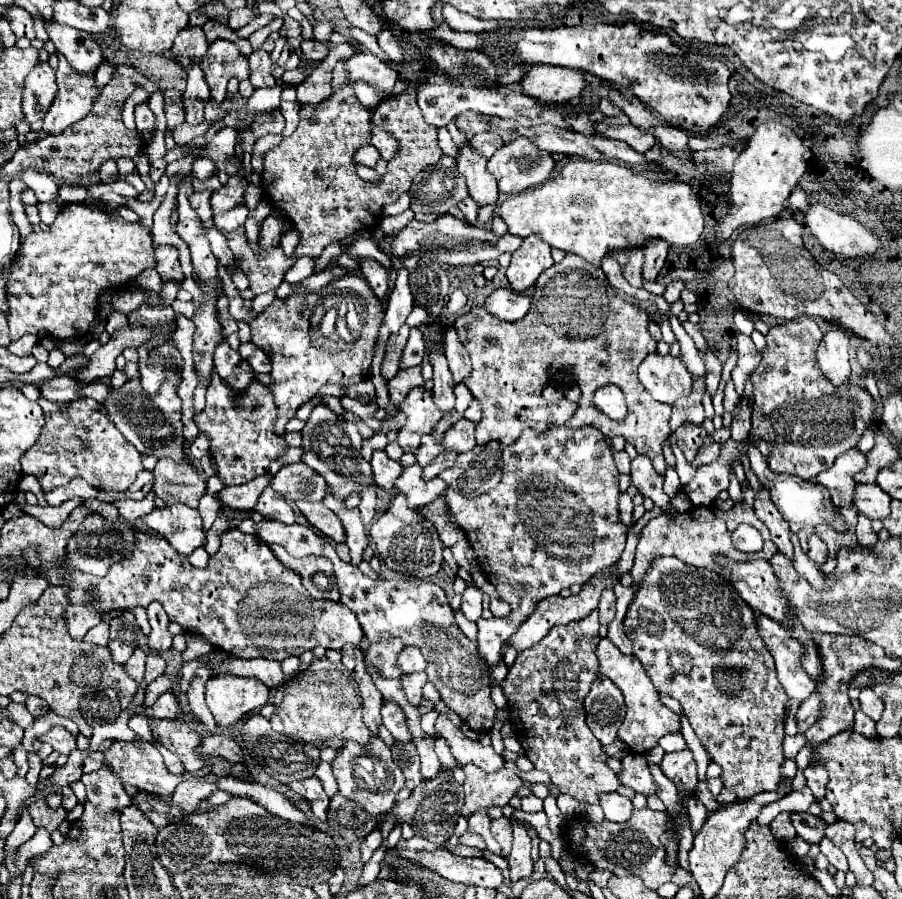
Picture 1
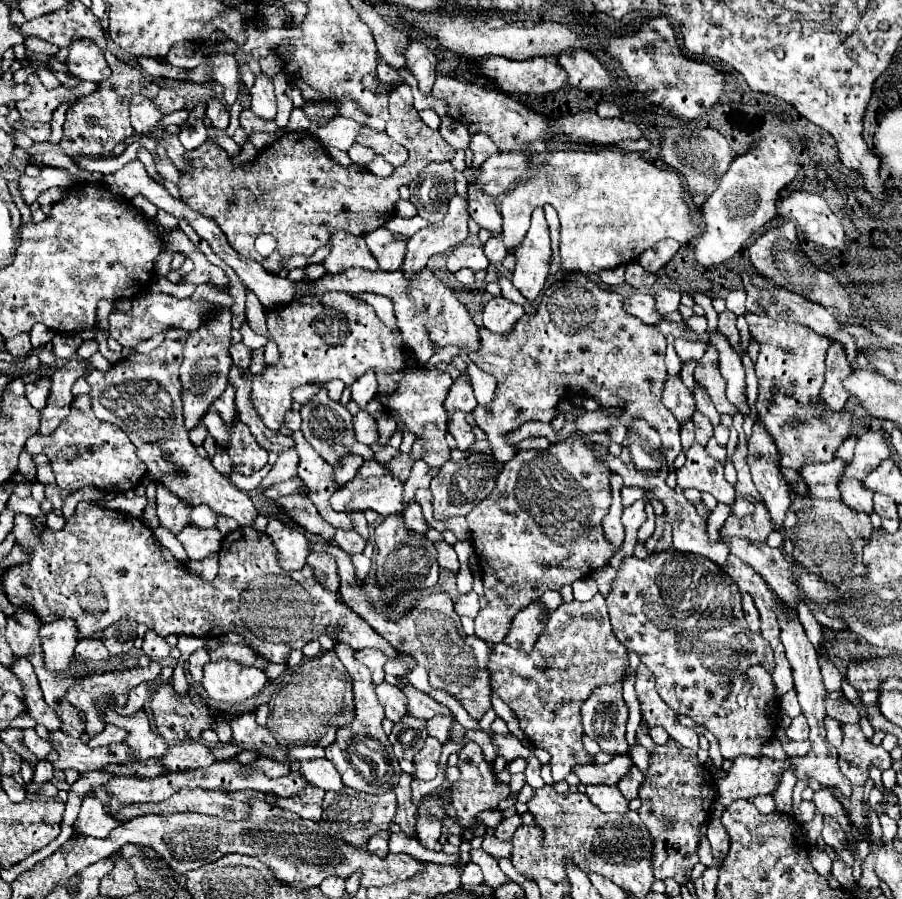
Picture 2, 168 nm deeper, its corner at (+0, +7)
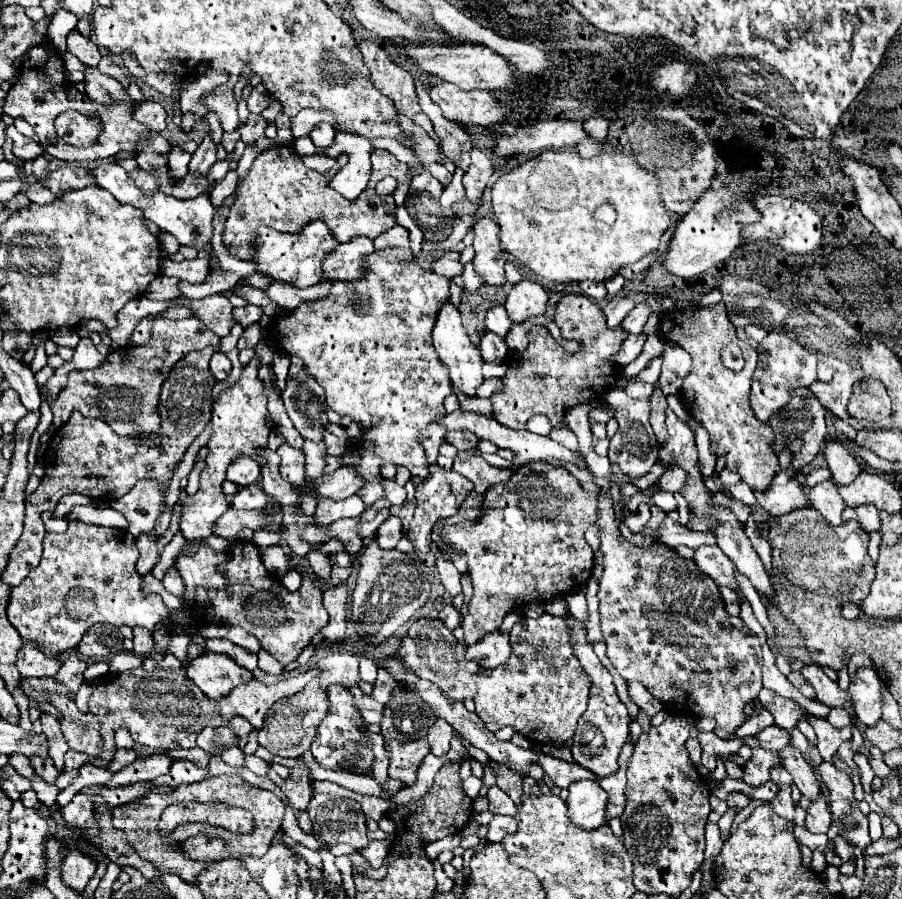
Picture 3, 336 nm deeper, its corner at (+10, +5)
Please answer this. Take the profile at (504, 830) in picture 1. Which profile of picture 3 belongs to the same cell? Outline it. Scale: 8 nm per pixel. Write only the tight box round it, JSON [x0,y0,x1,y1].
[486,815,516,843]

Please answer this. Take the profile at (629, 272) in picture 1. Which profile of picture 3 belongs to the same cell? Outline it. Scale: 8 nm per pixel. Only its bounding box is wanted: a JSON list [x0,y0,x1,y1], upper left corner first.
[580,281,608,301]

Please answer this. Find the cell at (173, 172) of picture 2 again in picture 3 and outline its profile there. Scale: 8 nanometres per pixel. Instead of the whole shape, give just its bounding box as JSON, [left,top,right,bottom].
[42,163,96,196]

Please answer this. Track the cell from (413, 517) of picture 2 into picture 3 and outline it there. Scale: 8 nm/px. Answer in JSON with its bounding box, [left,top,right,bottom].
[376,517,402,549]

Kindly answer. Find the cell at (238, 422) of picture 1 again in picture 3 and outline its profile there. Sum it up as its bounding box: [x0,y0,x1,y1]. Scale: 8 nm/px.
[226,455,260,487]

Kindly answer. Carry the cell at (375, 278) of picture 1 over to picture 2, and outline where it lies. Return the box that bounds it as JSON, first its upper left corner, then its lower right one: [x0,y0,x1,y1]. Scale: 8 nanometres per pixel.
[322,231,376,275]

